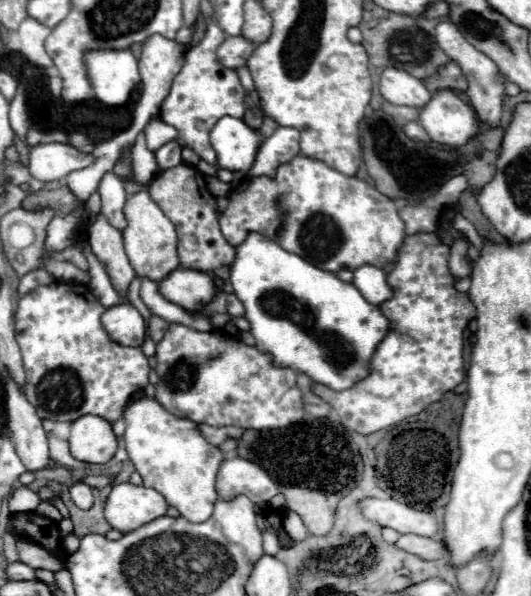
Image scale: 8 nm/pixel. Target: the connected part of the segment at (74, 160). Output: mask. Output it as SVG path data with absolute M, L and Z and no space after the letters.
M46 143L30 149L28 169L38 181L62 181L72 171L84 169L92 163L90 153L82 153L72 145L62 143Z

